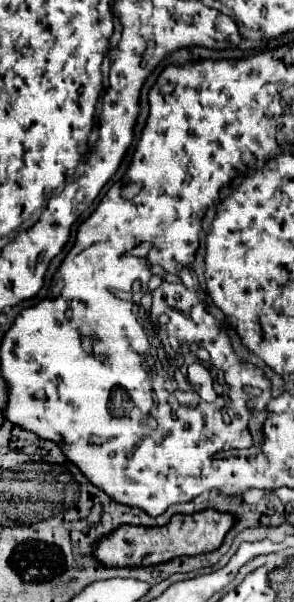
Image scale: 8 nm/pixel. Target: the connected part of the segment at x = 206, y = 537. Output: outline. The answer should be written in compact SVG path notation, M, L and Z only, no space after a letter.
M204 509L192 515L174 515L164 527L132 527L122 525L108 537L102 537L94 549L96 559L108 567L140 567L166 563L180 555L200 555L216 551L230 527L234 525L234 515L220 513L216 509Z

